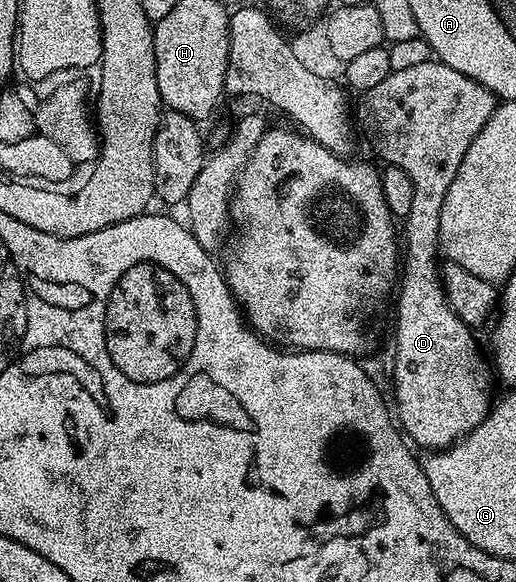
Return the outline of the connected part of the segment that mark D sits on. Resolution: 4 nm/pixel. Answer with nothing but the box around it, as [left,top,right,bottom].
[356,57,496,452]

